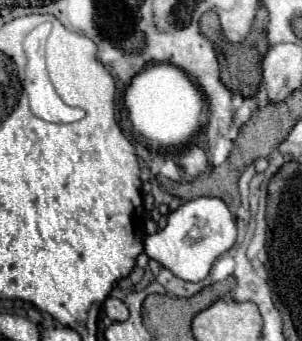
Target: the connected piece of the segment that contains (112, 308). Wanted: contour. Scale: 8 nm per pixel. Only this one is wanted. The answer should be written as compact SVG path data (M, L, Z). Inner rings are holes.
M107 297L107 301L103 303L103 309L111 321L127 321L127 317L129 317L125 303L119 299L113 299L113 297Z

